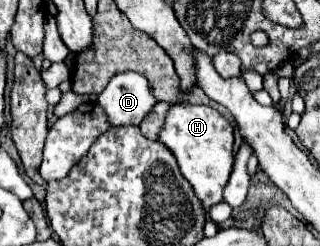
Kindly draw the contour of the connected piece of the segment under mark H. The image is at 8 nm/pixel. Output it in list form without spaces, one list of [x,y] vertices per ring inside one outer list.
[[[179,103],[171,107],[163,133],[159,133],[159,141],[163,141],[163,145],[175,155],[183,177],[191,183],[205,213],[209,213],[213,205],[223,201],[223,189],[229,181],[235,161],[233,153],[235,135],[233,135],[233,125],[219,111],[205,105]]]

